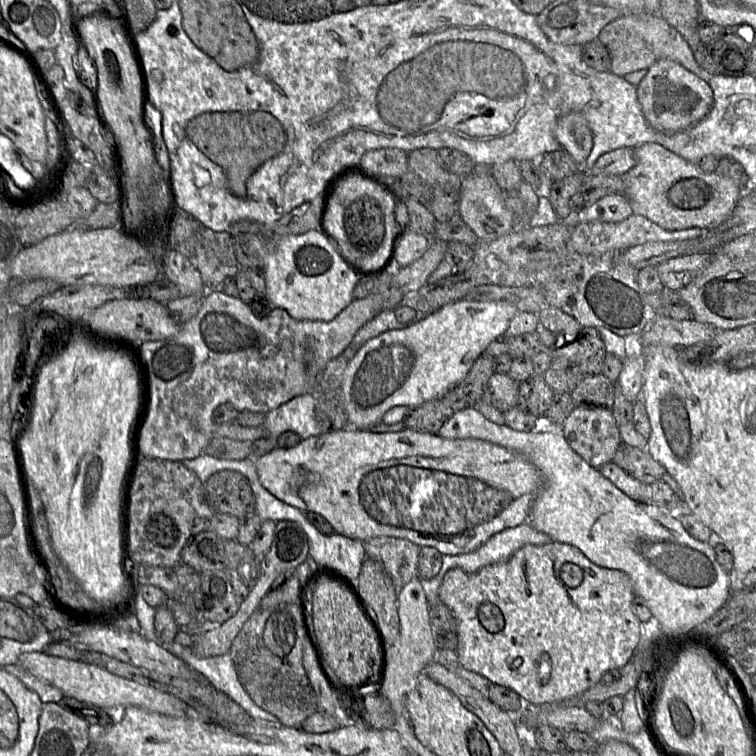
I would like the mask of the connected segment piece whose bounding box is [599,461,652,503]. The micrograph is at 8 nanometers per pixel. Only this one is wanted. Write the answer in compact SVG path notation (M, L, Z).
M611 461L602 465L599 471L633 500L642 503L652 502L651 485L639 481L614 462Z

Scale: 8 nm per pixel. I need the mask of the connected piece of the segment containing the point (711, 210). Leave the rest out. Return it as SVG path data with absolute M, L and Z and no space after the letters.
M645 143L635 149L636 165L623 175L623 194L634 214L644 216L665 230L700 228L711 230L722 225L734 212L745 190L729 178L716 172L705 173L658 143Z

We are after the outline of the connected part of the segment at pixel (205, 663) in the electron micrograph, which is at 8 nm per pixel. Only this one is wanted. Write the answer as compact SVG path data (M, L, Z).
M174 641L160 645L174 656L182 659L197 673L201 673L201 676L203 675L207 682L228 695L252 718L260 718L271 722L278 721L273 714L258 707L250 698L239 681L229 653L202 658L194 654L191 646L182 646Z

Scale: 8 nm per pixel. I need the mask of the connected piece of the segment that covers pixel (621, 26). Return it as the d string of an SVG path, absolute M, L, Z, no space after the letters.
M649 13L622 15L608 23L601 30L597 40L608 49L611 57L611 72L618 76L623 77L630 72L648 69L660 59L669 59L681 64L707 82L709 81L707 73L696 62L686 40L660 15Z

